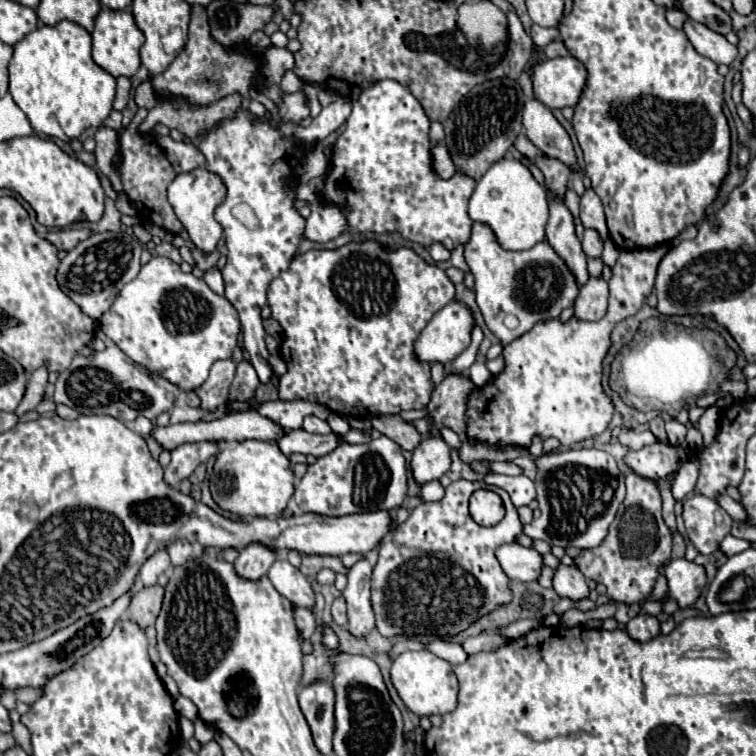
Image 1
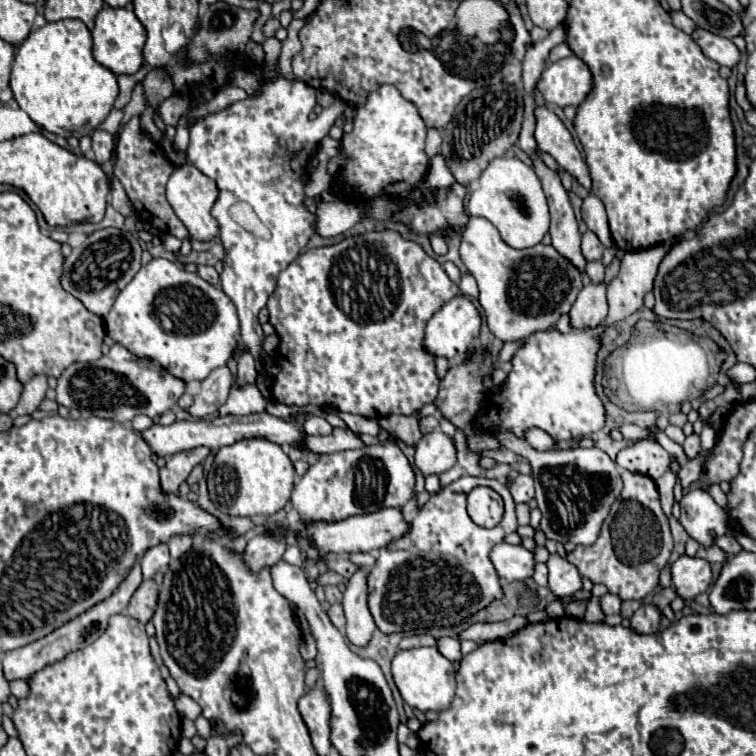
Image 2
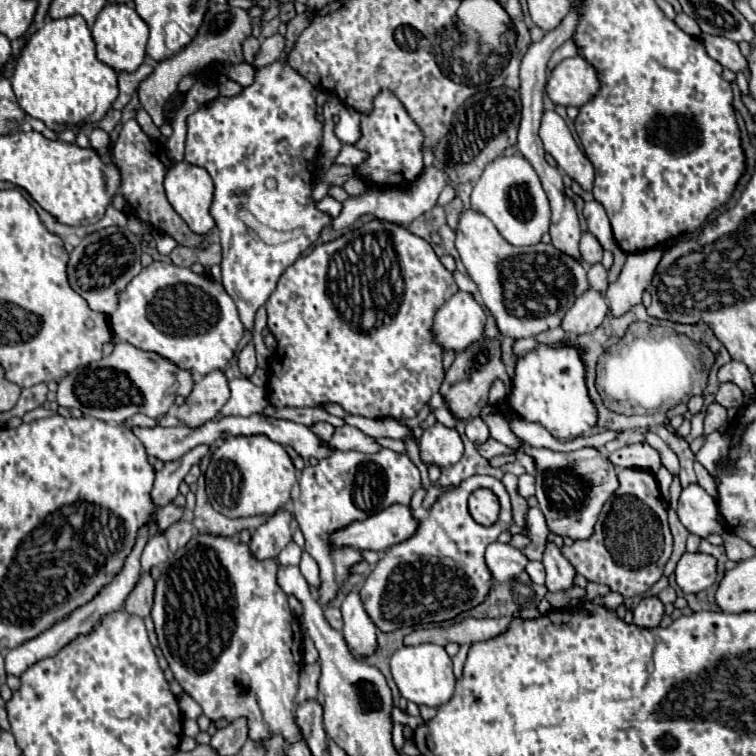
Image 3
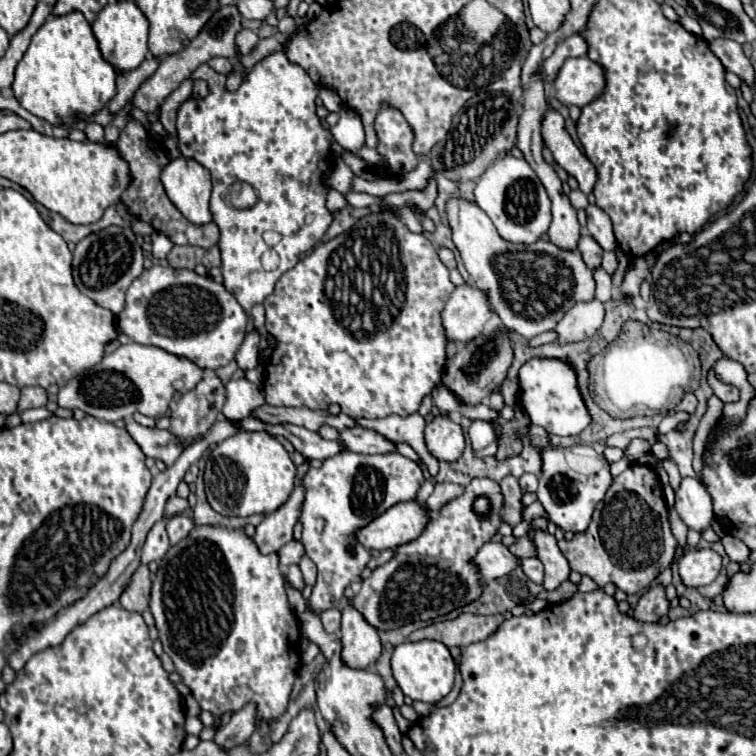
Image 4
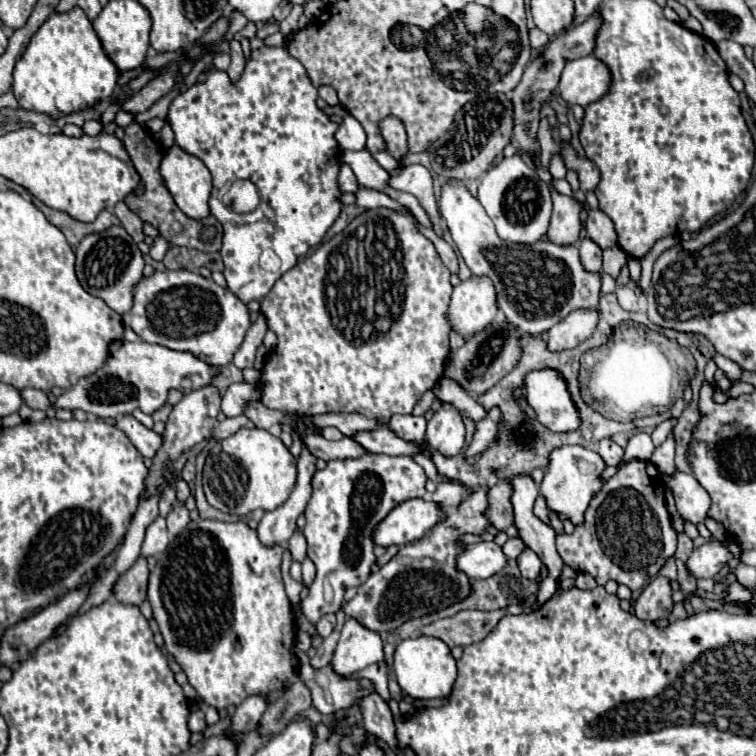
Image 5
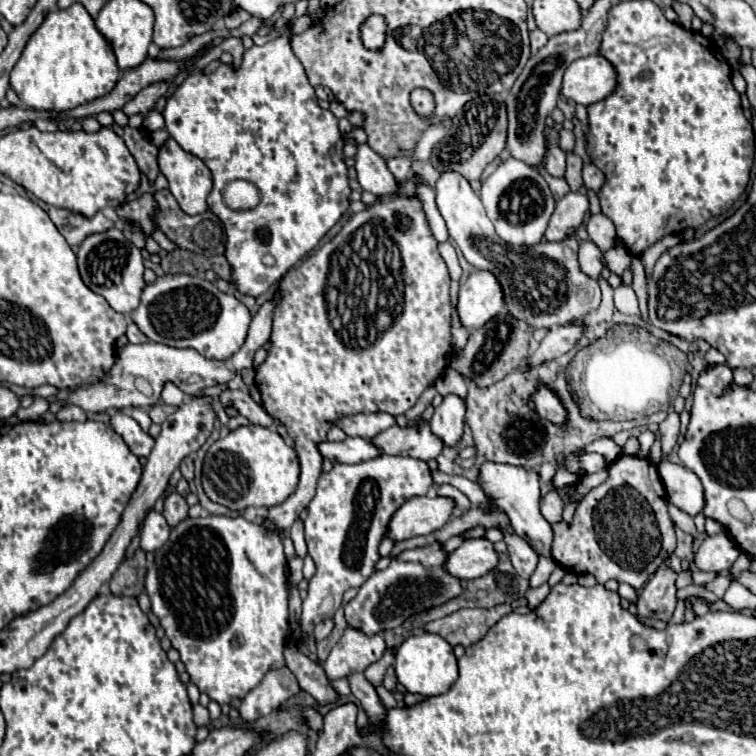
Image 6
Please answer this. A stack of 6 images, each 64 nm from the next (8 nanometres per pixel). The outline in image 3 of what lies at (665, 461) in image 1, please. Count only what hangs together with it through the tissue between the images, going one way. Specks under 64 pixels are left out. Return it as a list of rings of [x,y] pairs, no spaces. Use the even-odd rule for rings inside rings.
[[[646,442],[614,450],[608,456],[608,460],[620,468],[642,468],[652,474],[656,474],[658,468],[662,466],[658,452],[654,448],[650,448]]]

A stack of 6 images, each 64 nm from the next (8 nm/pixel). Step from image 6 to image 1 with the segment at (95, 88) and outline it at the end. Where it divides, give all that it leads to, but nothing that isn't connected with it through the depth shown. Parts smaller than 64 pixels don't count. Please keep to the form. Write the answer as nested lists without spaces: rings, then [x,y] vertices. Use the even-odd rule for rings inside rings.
[[[70,20],[36,28],[14,46],[14,56],[8,66],[10,94],[38,134],[66,142],[80,136],[84,140],[92,136],[112,112],[116,78],[92,60],[90,48],[90,34]]]

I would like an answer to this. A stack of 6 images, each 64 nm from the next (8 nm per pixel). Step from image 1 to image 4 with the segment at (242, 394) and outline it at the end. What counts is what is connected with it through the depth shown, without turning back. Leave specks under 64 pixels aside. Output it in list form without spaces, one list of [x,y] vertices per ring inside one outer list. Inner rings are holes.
[[[252,330],[244,338],[244,342],[242,342],[242,346],[236,354],[236,362],[242,370],[256,368],[256,364],[258,364],[258,342],[260,342],[260,332],[258,330]]]

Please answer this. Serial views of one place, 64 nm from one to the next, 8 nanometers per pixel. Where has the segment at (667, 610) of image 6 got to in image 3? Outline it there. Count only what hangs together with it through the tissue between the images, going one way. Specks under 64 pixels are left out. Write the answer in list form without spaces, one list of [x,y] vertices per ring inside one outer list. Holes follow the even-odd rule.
[[[656,596],[642,598],[634,608],[634,624],[644,628],[656,628],[664,616],[664,604]]]

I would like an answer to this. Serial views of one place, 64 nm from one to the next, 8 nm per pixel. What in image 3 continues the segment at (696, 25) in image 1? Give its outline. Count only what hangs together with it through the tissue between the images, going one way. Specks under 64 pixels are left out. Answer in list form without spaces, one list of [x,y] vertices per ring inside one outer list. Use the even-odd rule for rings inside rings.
[[[702,34],[700,40],[704,42],[708,56],[712,56],[714,60],[718,60],[724,68],[728,68],[732,72],[744,72],[744,74],[748,74],[748,60],[740,54],[740,48],[738,48],[736,42],[732,42],[728,38],[706,36],[706,34]]]

